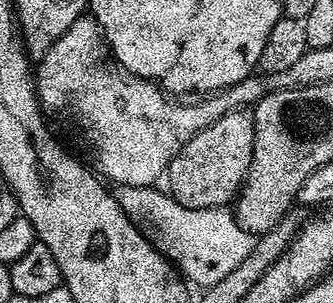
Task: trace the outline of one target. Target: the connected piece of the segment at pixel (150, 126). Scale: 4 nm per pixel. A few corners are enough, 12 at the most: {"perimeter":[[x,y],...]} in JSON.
{"perimeter":[[81,17],[36,97],[112,185],[151,187],[202,129],[266,94],[253,73],[197,103],[112,58]]}

